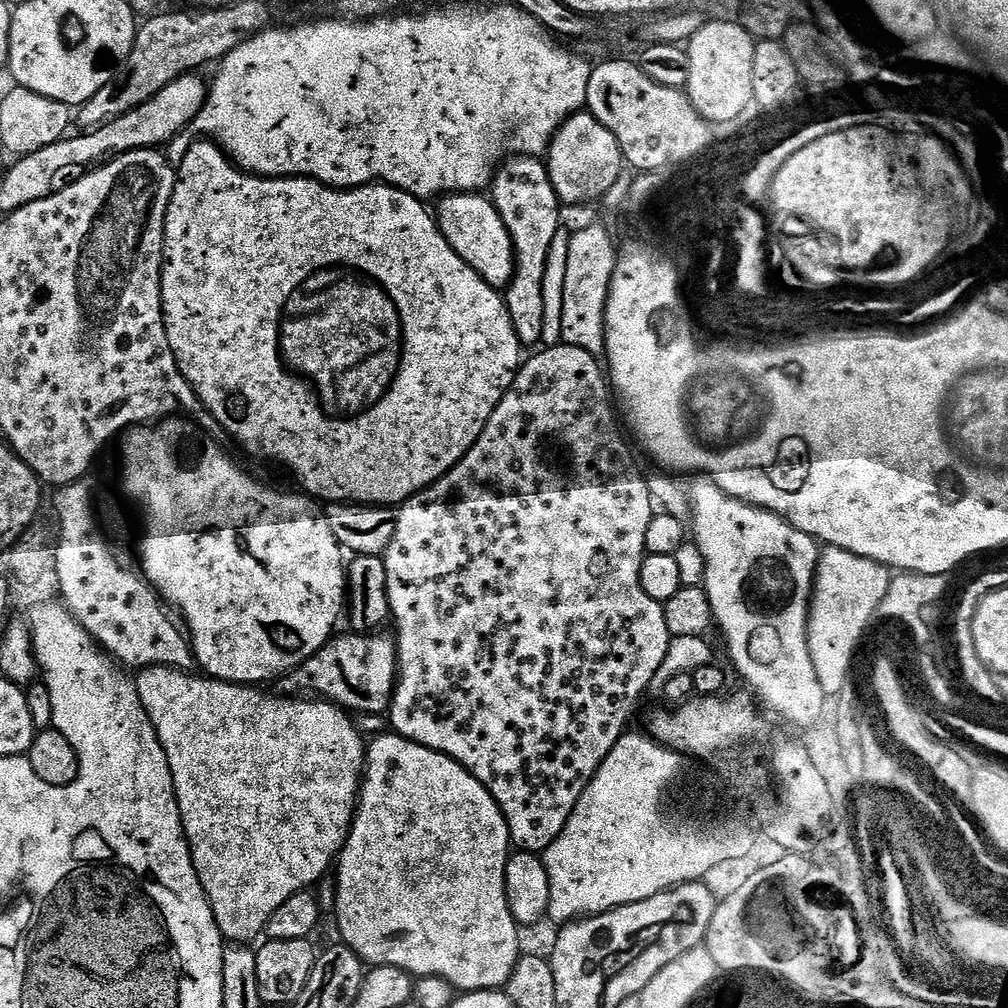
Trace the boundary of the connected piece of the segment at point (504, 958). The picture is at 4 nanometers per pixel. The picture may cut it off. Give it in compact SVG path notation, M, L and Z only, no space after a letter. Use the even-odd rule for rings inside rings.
M395 734L380 736L373 744L367 745L364 754L364 767L360 781L360 791L348 837L340 849L334 864L336 872L336 928L340 931L339 943L368 966L396 968L413 978L436 977L444 980L461 993L491 992L501 989L508 981L518 961L516 944L517 923L508 914L504 903L501 885L498 883L498 860L496 864L496 832L488 821L482 805L472 793L473 781L459 764L441 752L431 752L419 744L411 744Z

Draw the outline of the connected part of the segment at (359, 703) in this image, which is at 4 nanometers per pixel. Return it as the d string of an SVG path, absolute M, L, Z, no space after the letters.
M356 634L353 640L348 636L337 635L328 641L319 652L315 652L305 664L300 664L291 674L285 674L275 681L279 695L284 698L292 698L297 695L296 684L300 688L313 688L321 692L321 697L327 698L331 703L339 706L349 713L380 715L387 709L388 701L394 687L394 667L396 664L395 645L391 639L383 640L380 634Z

